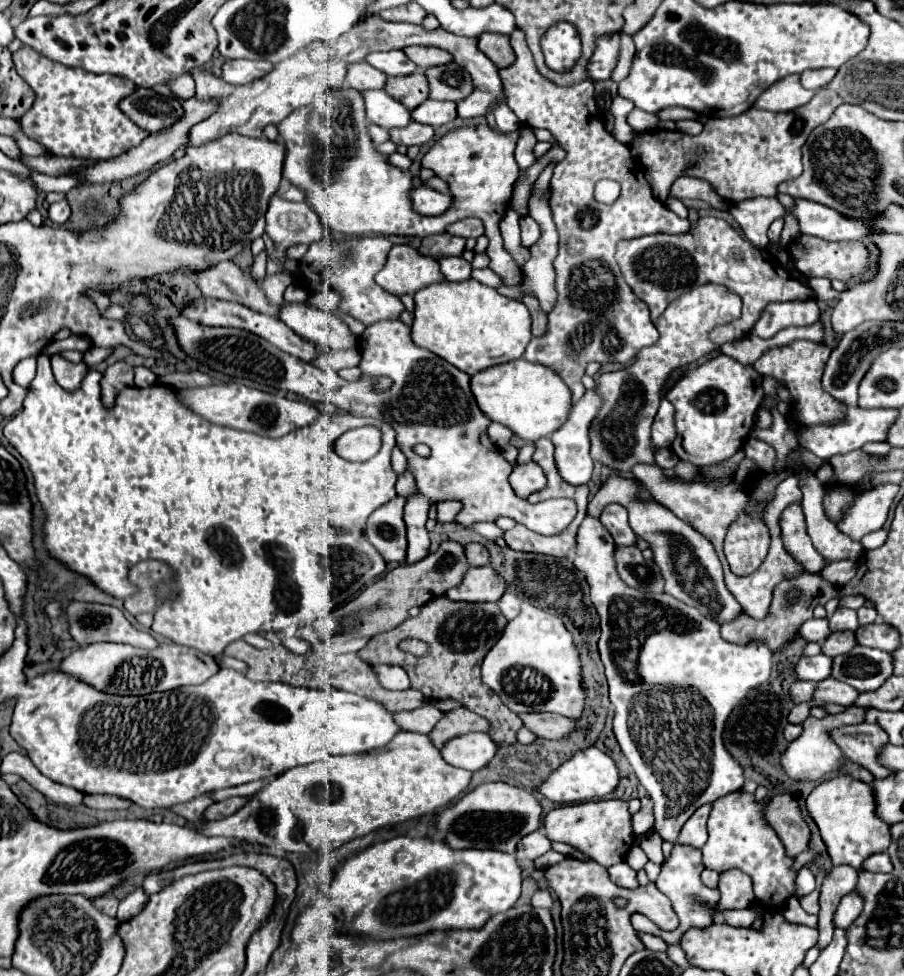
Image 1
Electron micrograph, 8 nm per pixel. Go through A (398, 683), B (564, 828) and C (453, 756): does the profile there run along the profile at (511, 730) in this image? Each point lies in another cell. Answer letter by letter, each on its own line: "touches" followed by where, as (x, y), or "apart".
A: touches (401, 667)
B: apart
C: touches (493, 738)

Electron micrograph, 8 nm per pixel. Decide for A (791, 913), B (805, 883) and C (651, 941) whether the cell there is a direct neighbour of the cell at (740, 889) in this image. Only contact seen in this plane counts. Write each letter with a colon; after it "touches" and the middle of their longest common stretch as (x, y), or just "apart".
A: apart
B: apart
C: apart

